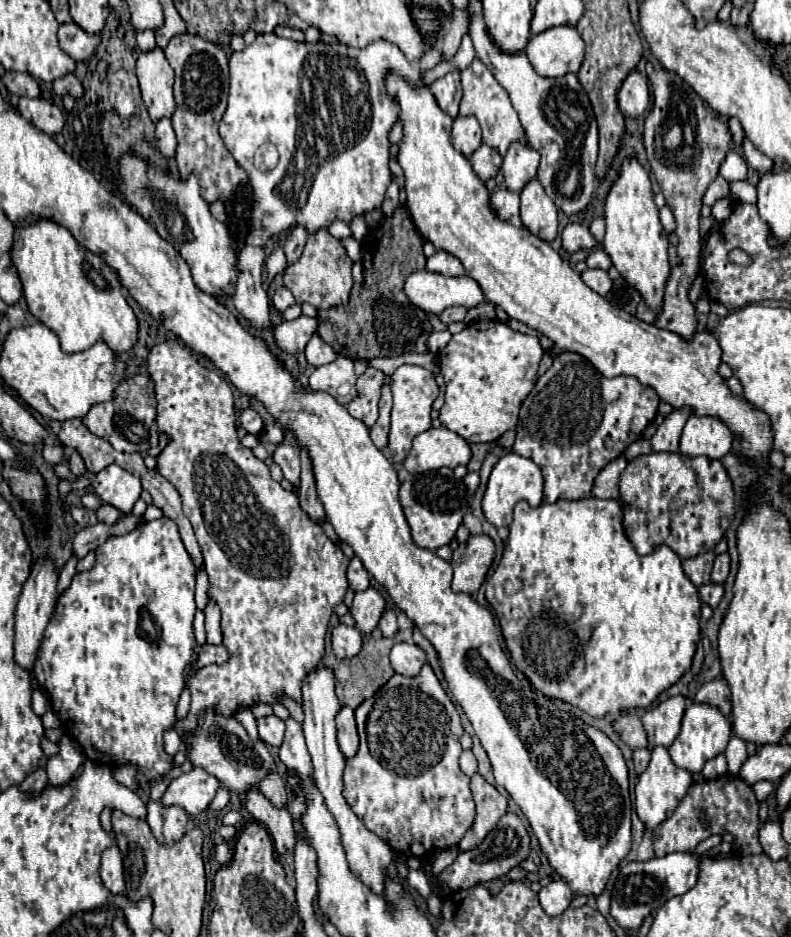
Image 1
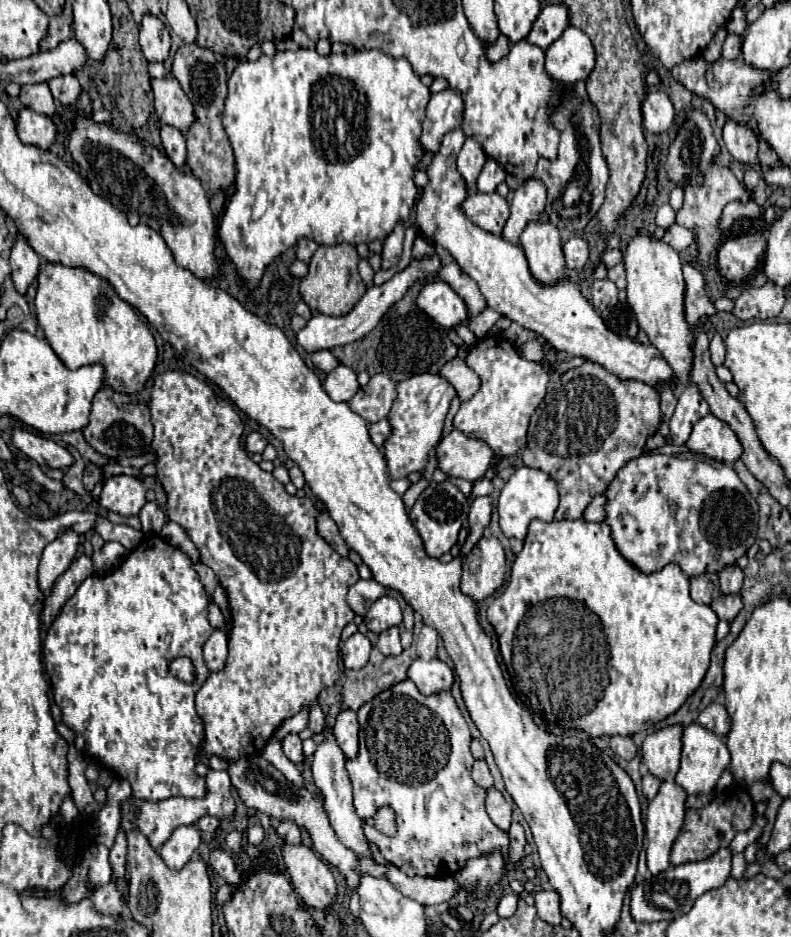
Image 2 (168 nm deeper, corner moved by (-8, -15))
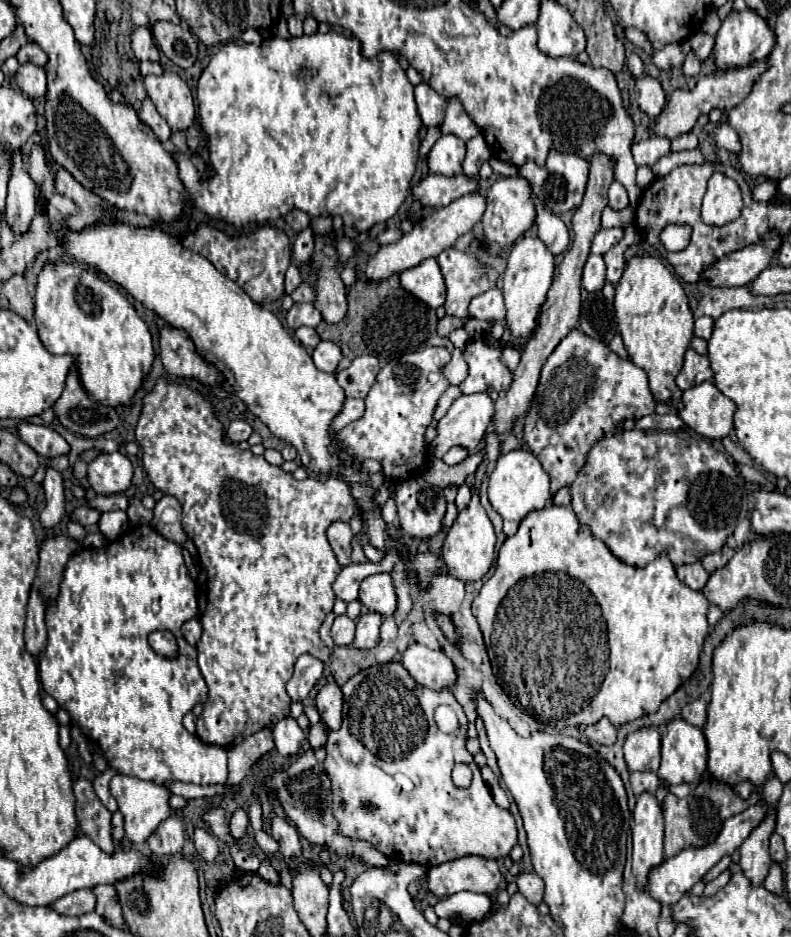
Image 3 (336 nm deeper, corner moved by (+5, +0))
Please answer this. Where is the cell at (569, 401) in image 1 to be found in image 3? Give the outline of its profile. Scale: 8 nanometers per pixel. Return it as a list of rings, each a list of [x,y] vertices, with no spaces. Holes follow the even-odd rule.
[[[576,327],[560,341],[560,345],[552,351],[552,355],[542,367],[536,397],[524,419],[524,441],[538,457],[544,471],[550,475],[550,493],[554,495],[560,487],[566,487],[576,479],[576,473],[584,465],[588,449],[598,439],[614,431],[616,425],[622,423],[624,419],[640,419],[644,415],[652,415],[654,409],[656,403],[654,397],[650,395],[648,377],[644,369],[636,367],[630,361],[620,359],[604,343],[588,337],[580,327]]]

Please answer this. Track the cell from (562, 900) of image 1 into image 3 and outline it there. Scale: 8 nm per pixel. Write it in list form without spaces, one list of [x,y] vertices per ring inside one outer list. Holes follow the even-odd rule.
[[[520,873],[516,879],[518,891],[534,905],[538,905],[542,901],[544,895],[544,881],[536,875],[536,873]]]

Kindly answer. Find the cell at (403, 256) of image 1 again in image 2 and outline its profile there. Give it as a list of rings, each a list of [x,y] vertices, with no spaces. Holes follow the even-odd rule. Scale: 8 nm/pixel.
[[[417,280],[405,296],[393,304],[387,314],[381,318],[381,322],[361,340],[333,348],[331,352],[339,358],[341,364],[349,366],[353,372],[367,372],[373,374],[387,374],[391,380],[401,382],[409,376],[415,376],[417,372],[433,372],[437,374],[441,366],[457,356],[457,346],[447,338],[447,330],[435,324],[425,312],[421,312],[415,304],[415,298],[419,290],[427,284],[427,280]]]

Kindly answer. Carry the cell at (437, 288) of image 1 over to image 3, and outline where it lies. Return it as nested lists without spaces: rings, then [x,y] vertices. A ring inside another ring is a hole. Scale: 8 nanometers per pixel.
[[[434,257],[422,261],[412,269],[404,269],[400,273],[400,285],[434,309],[445,303],[446,287],[438,261]]]

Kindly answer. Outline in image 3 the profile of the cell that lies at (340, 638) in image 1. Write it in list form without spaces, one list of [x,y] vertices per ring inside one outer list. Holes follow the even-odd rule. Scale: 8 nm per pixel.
[[[340,615],[334,619],[330,635],[336,641],[336,645],[352,645],[354,629],[356,629],[356,623],[348,615]]]

